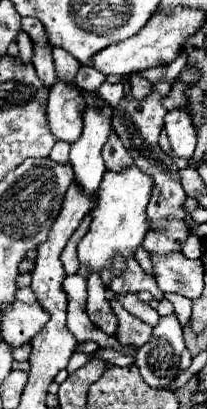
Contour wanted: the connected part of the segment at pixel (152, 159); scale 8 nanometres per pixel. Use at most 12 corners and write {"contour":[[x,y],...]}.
{"contour":[[169,82],[113,108],[113,130],[153,178],[143,248],[181,252],[189,236],[179,166],[159,146]]}

